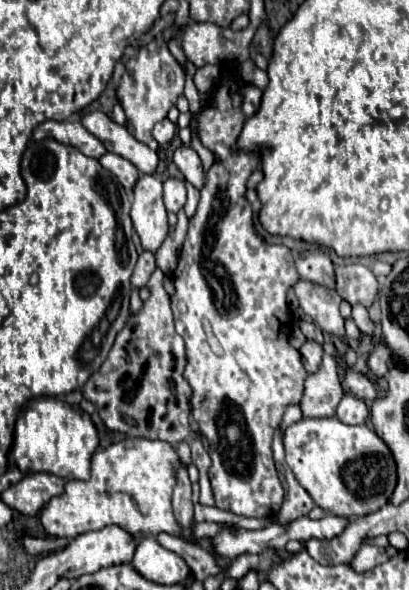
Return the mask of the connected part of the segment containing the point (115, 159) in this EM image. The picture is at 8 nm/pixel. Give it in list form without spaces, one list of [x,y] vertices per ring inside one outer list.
[[[108,152],[108,154],[104,154],[104,156],[100,158],[100,162],[102,162],[102,166],[104,166],[106,170],[110,170],[110,172],[120,180],[120,184],[122,184],[128,192],[134,190],[140,174],[138,174],[138,170],[136,170],[128,160],[120,158],[118,154]]]

